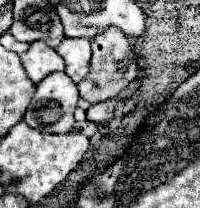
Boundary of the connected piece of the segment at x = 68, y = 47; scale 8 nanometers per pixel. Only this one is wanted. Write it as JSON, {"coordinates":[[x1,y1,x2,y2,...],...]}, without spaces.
{"coordinates":[[64,38,62,44,56,46,56,52,66,62,66,74,78,84,88,74,88,60,90,60,90,40,80,38]]}

